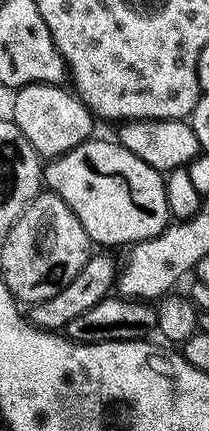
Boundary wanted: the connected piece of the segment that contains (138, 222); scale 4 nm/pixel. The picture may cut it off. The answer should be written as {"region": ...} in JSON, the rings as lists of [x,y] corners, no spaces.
{"region":[[[92,136],[87,141],[70,148],[65,154],[51,159],[44,166],[43,185],[51,193],[56,194],[78,216],[82,228],[86,228],[89,243],[100,248],[112,248],[108,246],[131,247],[142,240],[150,240],[158,236],[170,225],[168,213],[166,188],[164,187],[165,175],[159,170],[150,168],[146,160],[138,160],[134,152],[130,152],[125,146],[115,140],[107,142],[104,138]]]}

